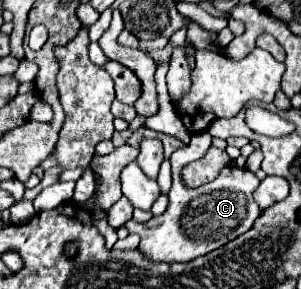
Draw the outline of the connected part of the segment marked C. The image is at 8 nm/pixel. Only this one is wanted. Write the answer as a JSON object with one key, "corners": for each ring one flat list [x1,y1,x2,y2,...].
{"corners":[[207,131,197,133,197,137,191,137,189,145,177,149,171,155,173,185,169,189,167,211,159,217,151,217,147,223,137,223,133,219,127,223,129,233,137,233,141,237,139,249,151,261,185,263,209,251,215,251,217,247,223,247,225,243,243,235,261,215,261,209,253,201,253,191,259,187,259,179,247,167,239,169,235,165,227,165,215,181,197,189,185,189,185,185,181,185,181,169,187,163,195,161,195,147,201,147,203,139,211,139,211,135]]}

